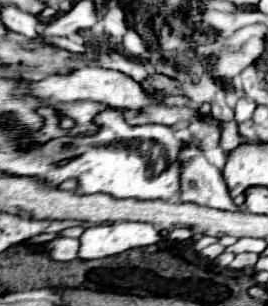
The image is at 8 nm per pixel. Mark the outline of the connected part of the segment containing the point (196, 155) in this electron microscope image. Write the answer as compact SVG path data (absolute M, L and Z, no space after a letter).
M193 142L179 150L181 202L197 202L219 210L239 210L227 192L221 172L207 162L203 150Z

